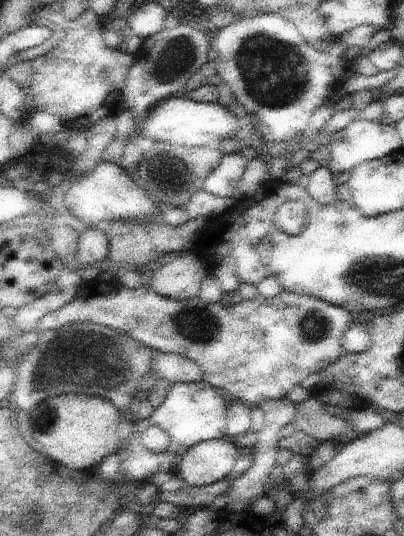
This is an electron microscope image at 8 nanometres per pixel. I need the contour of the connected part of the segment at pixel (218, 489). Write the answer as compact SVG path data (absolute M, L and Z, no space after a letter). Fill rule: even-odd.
M224 479L208 486L185 486L176 491L160 492L161 501L174 503L182 511L197 509L200 506L210 505L219 495L226 495L232 488L232 481Z

